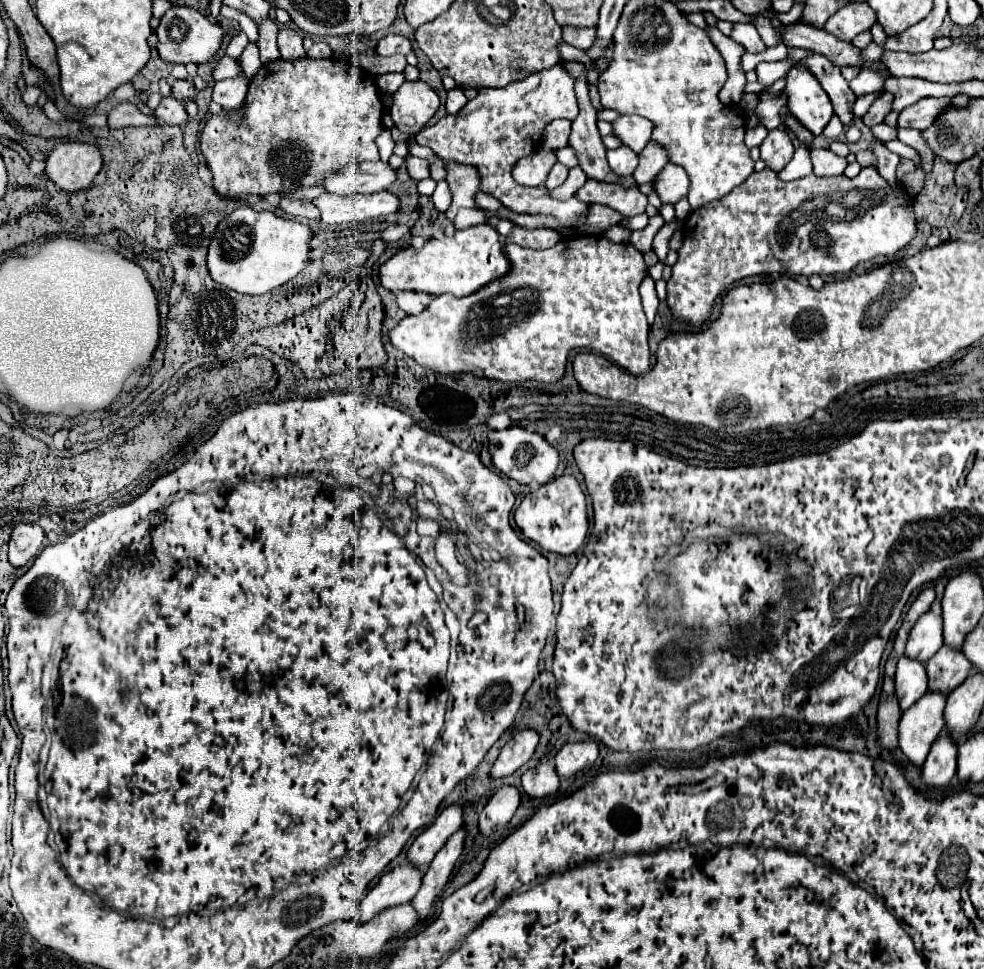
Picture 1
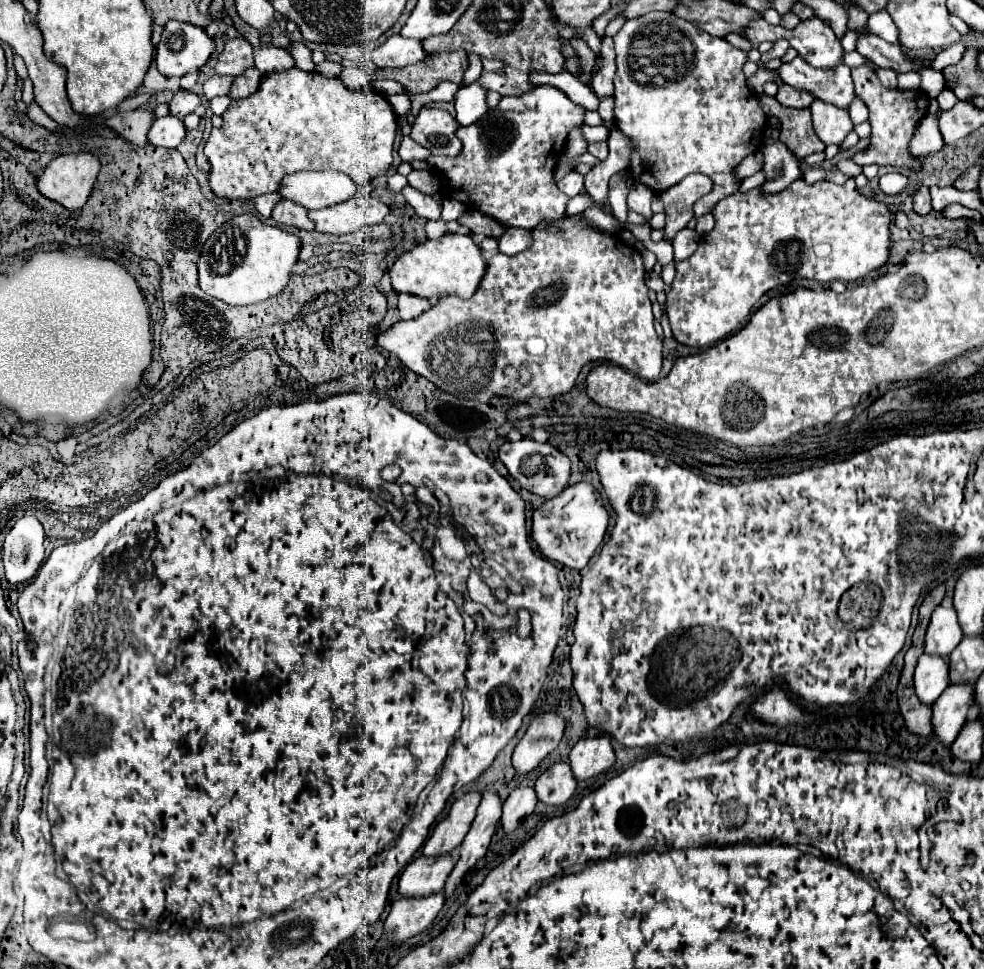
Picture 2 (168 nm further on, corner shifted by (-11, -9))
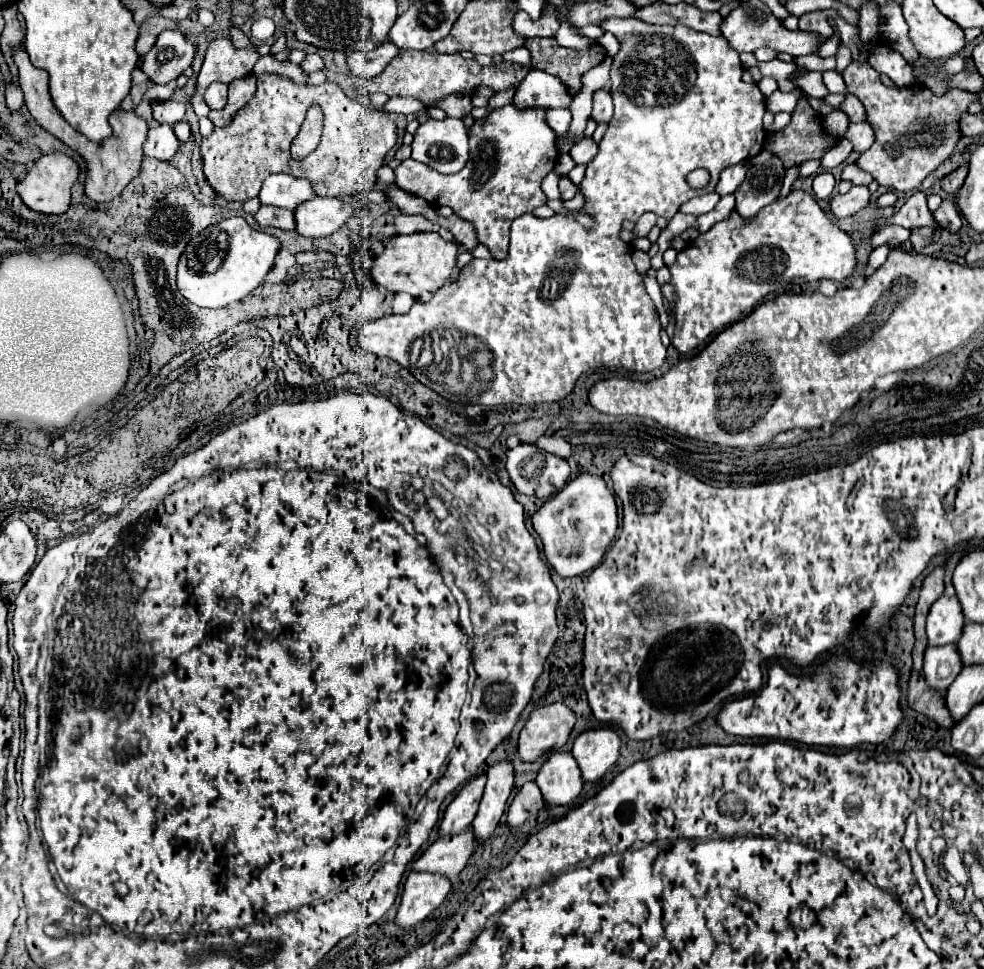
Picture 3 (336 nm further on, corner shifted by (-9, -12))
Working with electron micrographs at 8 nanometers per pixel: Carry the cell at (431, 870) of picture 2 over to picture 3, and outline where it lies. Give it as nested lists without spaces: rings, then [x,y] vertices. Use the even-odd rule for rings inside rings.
[[[466,830],[464,834],[452,834],[448,838],[438,838],[420,854],[420,858],[414,860],[412,866],[420,872],[434,872],[456,878],[474,852],[474,846],[476,836],[472,830]]]

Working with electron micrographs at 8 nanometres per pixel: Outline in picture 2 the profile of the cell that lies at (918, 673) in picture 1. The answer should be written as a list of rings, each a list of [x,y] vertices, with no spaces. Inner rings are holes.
[[[922,655],[914,671],[914,691],[918,699],[926,705],[932,705],[942,691],[950,685],[948,681],[948,663],[938,655]]]

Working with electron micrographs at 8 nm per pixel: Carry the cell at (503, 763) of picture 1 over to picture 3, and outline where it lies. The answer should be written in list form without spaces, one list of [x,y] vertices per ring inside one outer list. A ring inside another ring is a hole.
[[[562,702],[536,708],[520,732],[518,754],[524,762],[534,762],[542,754],[560,750],[576,724],[576,714]]]

